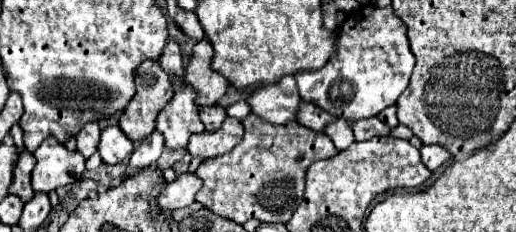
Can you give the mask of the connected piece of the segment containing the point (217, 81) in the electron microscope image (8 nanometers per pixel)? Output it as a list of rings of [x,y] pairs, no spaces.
[[[202,39],[200,43],[196,43],[190,63],[186,65],[184,79],[188,81],[188,85],[192,85],[192,89],[196,87],[196,93],[200,93],[200,97],[196,97],[196,105],[200,107],[216,105],[216,101],[226,93],[228,87],[228,81],[220,73],[212,71],[212,55],[212,45],[208,43],[208,39]]]

